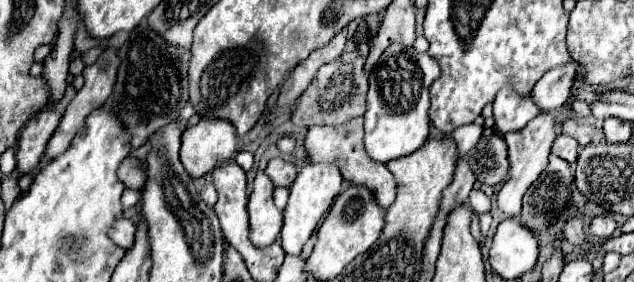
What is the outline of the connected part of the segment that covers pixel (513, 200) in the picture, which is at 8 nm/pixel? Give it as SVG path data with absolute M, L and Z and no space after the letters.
M540 113L536 115L524 129L520 131L510 131L506 135L502 135L506 145L508 145L508 161L510 161L510 169L508 169L508 179L502 185L502 189L498 191L496 203L498 209L508 217L514 219L520 215L522 209L522 195L526 193L528 185L532 185L538 175L548 167L548 157L552 153L552 141L556 139L556 119L548 113Z

